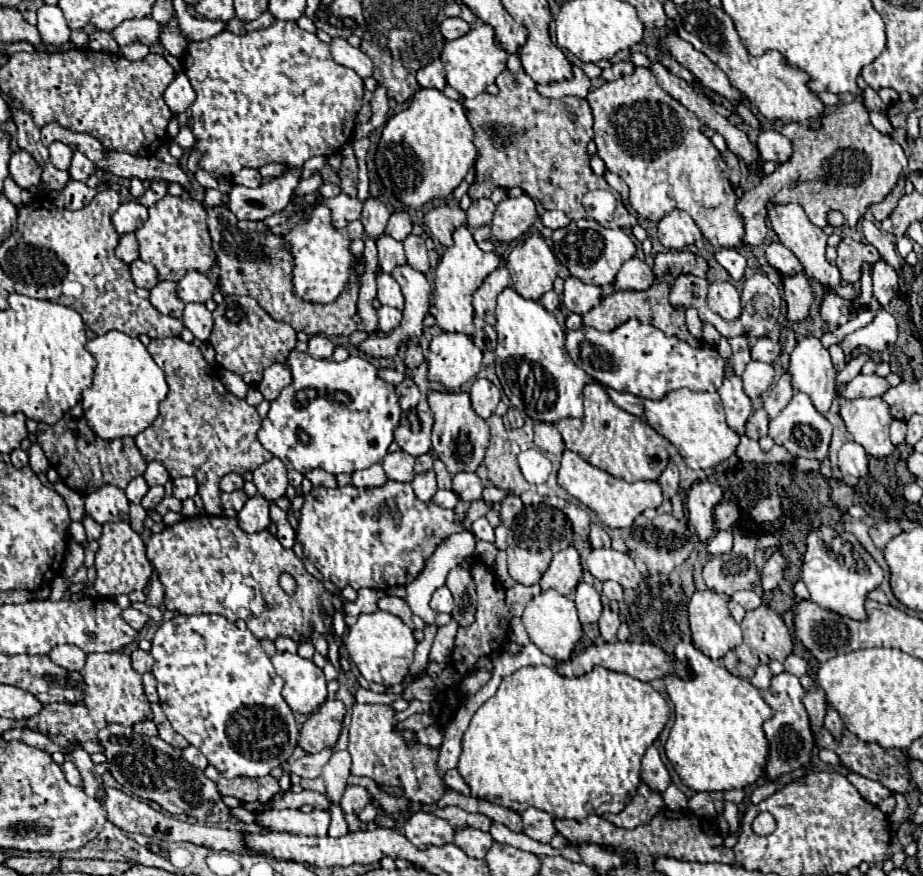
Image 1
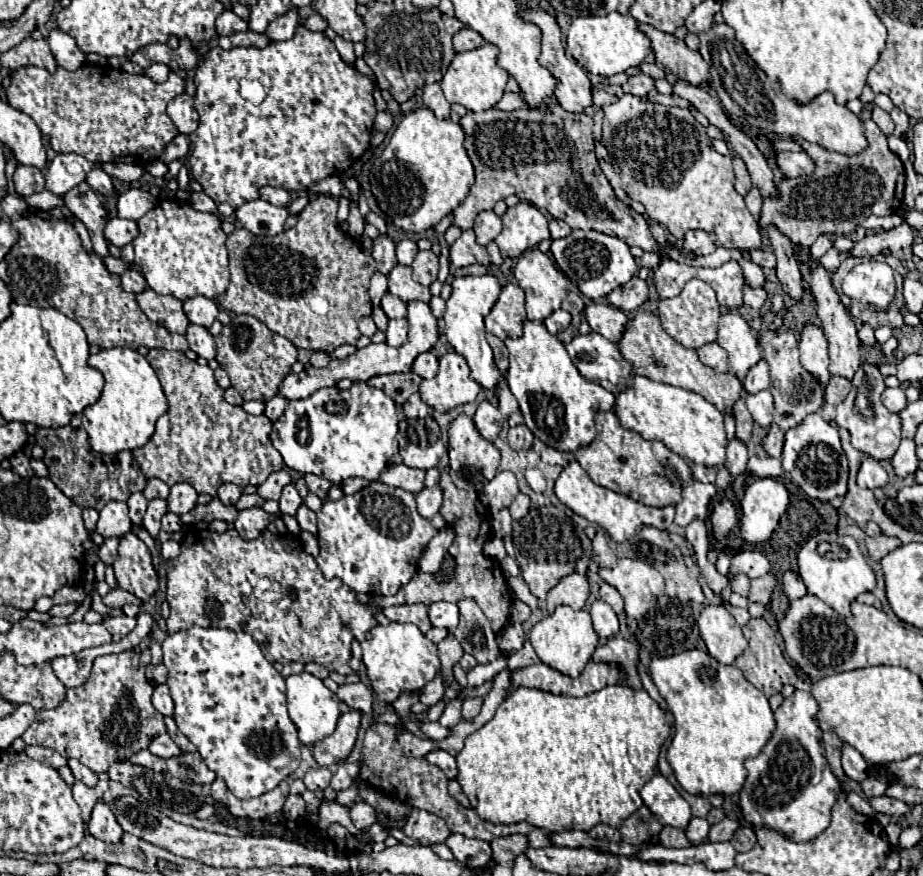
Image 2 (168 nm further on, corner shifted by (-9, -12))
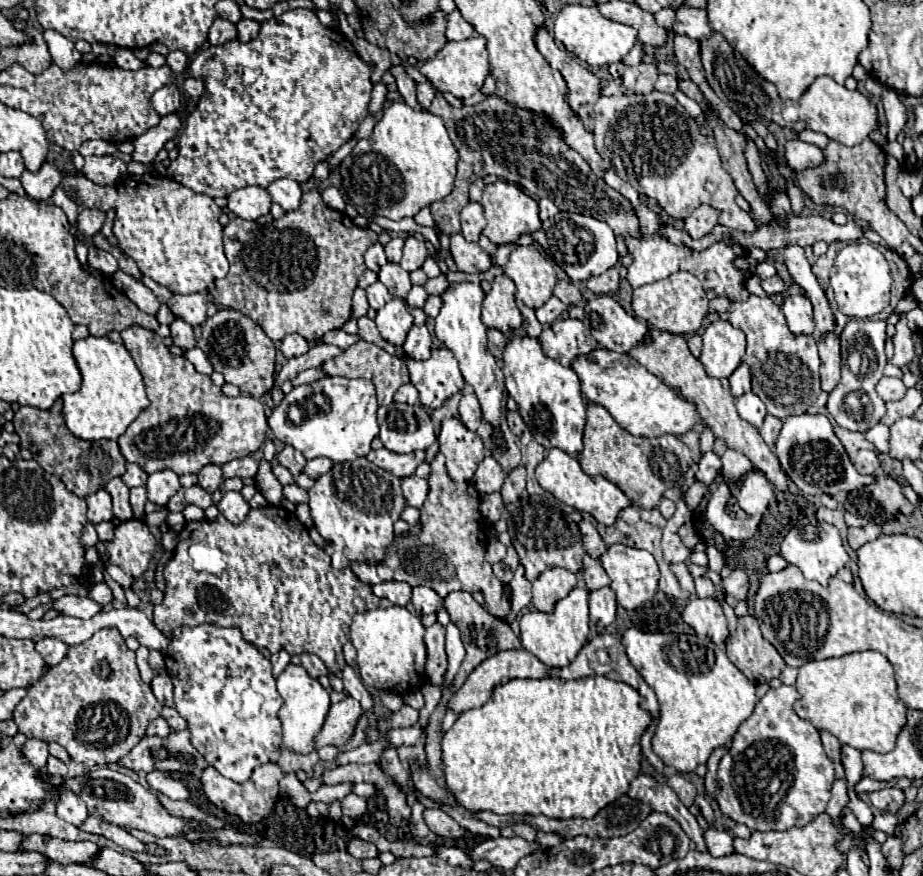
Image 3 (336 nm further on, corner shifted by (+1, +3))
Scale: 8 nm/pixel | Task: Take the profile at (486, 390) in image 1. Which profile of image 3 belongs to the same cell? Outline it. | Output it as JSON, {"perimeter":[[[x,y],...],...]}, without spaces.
{"perimeter":[[[467,392],[461,402],[459,402],[459,420],[471,430],[471,432],[477,432],[481,420],[483,420],[483,414],[481,414],[481,406],[477,402],[477,396]]]}

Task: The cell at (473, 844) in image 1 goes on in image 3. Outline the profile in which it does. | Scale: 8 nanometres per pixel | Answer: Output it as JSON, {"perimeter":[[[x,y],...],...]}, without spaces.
{"perimeter":[[[425,808],[423,818],[425,818],[425,824],[429,826],[429,830],[441,838],[459,840],[463,836],[463,828],[449,814],[445,814],[439,808]]]}

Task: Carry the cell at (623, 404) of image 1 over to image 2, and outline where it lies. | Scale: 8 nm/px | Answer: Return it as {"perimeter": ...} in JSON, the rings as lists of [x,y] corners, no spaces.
{"perimeter":[[[523,321],[523,335],[517,339],[505,339],[509,349],[509,389],[519,401],[519,409],[525,417],[525,425],[531,433],[559,449],[575,451],[581,445],[589,445],[595,439],[593,415],[597,411],[613,411],[615,395],[597,383],[587,381],[573,361],[569,359],[565,345],[551,335],[541,321]]]}

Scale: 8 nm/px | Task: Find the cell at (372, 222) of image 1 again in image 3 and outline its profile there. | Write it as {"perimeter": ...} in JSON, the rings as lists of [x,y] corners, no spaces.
{"perimeter":[[[377,242],[377,244],[373,244],[373,246],[367,250],[367,254],[365,254],[365,266],[377,274],[379,268],[383,268],[383,264],[387,264],[387,258],[385,258],[383,246]]]}

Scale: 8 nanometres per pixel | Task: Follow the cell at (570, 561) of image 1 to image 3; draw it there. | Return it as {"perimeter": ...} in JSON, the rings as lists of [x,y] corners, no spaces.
{"perimeter":[[[549,568],[533,582],[533,600],[531,604],[539,612],[553,612],[557,600],[565,598],[577,584],[577,576],[563,568]]]}

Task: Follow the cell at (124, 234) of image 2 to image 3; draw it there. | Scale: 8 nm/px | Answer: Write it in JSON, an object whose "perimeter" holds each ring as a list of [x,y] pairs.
{"perimeter":[[[81,208],[79,216],[77,216],[77,230],[85,236],[85,238],[93,238],[101,226],[105,222],[105,214],[101,210],[89,210],[89,208]]]}

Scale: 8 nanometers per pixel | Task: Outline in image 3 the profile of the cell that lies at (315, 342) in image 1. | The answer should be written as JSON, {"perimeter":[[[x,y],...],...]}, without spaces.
{"perimeter":[[[287,334],[287,336],[281,340],[279,350],[283,352],[285,358],[295,358],[295,356],[305,354],[305,352],[309,350],[309,344],[307,344],[307,340],[305,340],[303,336],[299,336],[299,334]]]}

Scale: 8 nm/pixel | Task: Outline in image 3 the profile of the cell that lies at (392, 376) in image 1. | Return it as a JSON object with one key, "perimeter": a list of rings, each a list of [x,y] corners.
{"perimeter":[[[359,340],[353,346],[349,346],[341,356],[323,362],[321,370],[325,372],[325,376],[367,378],[367,380],[371,380],[375,390],[377,390],[377,402],[381,406],[391,404],[393,402],[393,394],[397,392],[397,388],[409,382],[409,372],[407,372],[407,366],[405,366],[405,362],[401,358],[395,358],[395,356],[387,354],[383,348],[379,348],[375,344],[369,344],[369,342],[363,342],[363,340]]]}

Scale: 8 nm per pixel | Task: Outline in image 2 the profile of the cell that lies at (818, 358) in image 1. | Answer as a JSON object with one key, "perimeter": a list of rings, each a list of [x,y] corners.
{"perimeter":[[[805,325],[799,341],[801,365],[815,375],[815,379],[825,389],[831,375],[829,375],[829,347],[825,343],[825,335],[817,325]]]}

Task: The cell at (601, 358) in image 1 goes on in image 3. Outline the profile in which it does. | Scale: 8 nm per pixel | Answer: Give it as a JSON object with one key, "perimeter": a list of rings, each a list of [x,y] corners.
{"perimeter":[[[555,320],[545,326],[539,336],[541,348],[547,356],[561,362],[563,366],[571,366],[571,360],[579,354],[589,354],[599,348],[591,338],[589,328],[581,320]]]}

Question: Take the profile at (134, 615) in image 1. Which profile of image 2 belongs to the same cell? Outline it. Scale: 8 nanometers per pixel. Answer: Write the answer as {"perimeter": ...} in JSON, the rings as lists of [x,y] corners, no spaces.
{"perimeter":[[[117,615],[111,619],[105,619],[103,625],[113,633],[113,635],[127,635],[135,629],[137,619],[135,617],[127,617],[127,615]]]}

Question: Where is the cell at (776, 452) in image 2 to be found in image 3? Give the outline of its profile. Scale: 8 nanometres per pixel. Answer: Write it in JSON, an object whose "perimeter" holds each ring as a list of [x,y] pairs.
{"perimeter":[[[767,416],[767,418],[765,418],[759,434],[763,436],[763,440],[765,440],[765,444],[767,444],[769,448],[775,446],[775,440],[777,440],[777,436],[779,436],[781,426],[783,426],[783,422],[781,422],[779,418],[775,418],[775,416]]]}

